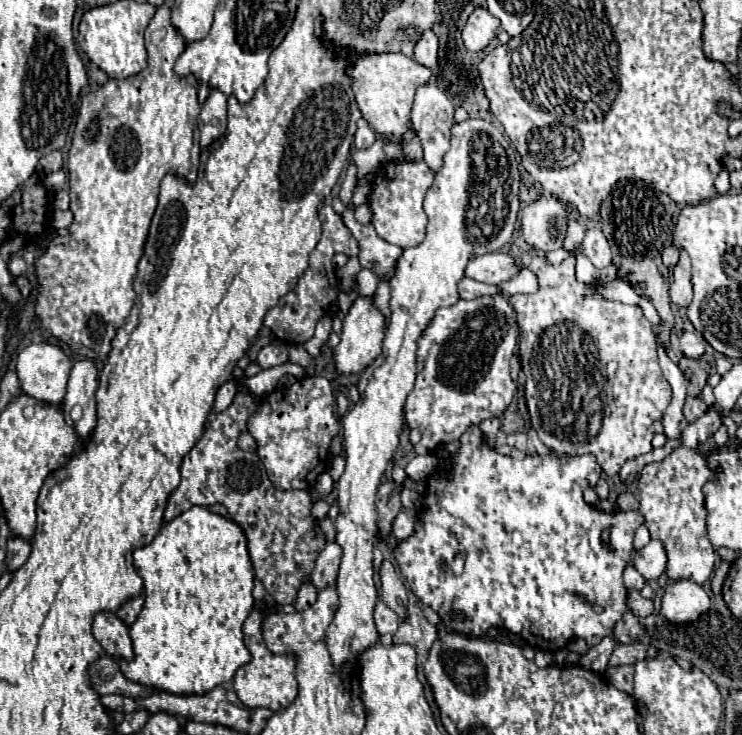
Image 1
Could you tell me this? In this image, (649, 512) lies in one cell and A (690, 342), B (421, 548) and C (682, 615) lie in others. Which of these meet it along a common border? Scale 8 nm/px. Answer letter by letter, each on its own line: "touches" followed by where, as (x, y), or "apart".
A: apart
B: touches (642, 516)
C: touches (688, 579)

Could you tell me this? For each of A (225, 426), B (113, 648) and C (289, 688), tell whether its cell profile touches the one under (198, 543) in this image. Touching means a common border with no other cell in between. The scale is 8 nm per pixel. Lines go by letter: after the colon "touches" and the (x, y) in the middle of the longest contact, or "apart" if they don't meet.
A: touches (246, 542)
B: touches (132, 647)
C: touches (244, 644)

